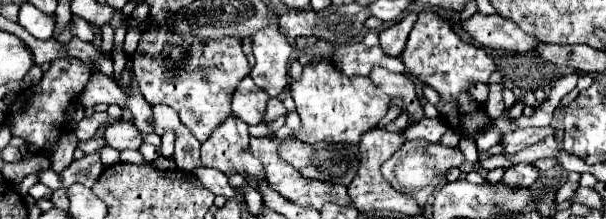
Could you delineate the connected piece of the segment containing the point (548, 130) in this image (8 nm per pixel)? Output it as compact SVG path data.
M497 118L495 124L501 132L503 132L503 144L505 144L505 152L513 154L529 144L537 144L547 136L555 136L557 130L553 126L545 126L545 128L513 128L511 120L507 118Z

